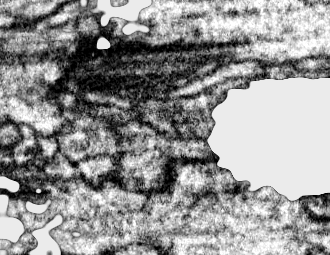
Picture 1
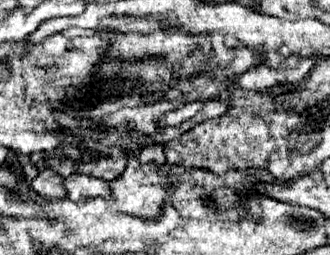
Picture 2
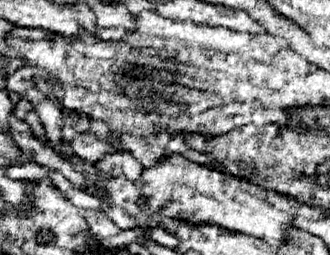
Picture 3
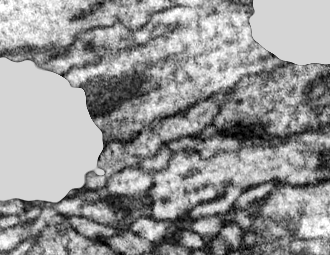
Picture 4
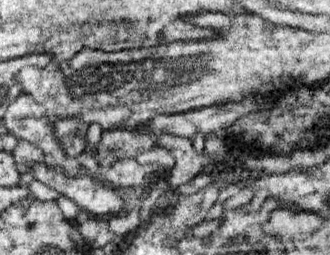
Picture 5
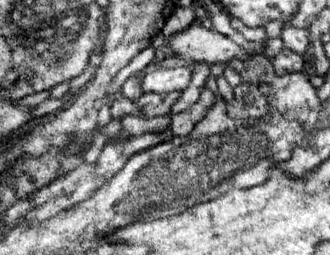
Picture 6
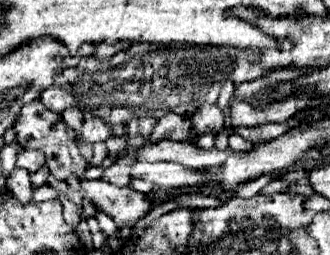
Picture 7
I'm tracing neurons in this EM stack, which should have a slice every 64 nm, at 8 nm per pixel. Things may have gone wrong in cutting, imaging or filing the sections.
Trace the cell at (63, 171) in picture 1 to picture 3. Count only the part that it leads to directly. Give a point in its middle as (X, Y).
(86, 147)

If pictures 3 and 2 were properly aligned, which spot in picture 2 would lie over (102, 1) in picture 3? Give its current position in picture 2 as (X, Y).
(34, 38)

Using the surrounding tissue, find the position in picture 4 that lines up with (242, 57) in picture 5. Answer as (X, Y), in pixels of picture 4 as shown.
(228, 42)

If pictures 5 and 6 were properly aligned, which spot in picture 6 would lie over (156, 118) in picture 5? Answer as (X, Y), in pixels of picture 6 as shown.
(174, 135)

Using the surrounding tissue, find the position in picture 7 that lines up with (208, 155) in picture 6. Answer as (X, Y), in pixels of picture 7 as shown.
(131, 90)

